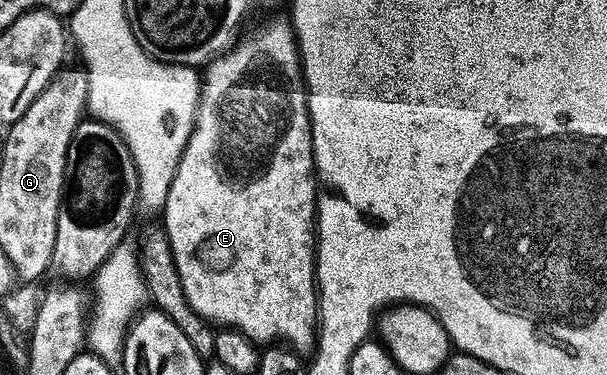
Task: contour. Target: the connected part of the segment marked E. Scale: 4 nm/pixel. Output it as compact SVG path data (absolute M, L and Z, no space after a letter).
M268 21L261 29L256 29L248 38L237 40L236 44L222 57L217 57L207 66L202 77L200 105L196 108L196 126L188 140L182 163L176 172L170 195L166 199L162 216L162 230L169 239L174 263L181 276L182 290L190 307L213 327L223 327L246 335L257 346L272 347L283 343L292 352L312 355L316 352L318 330L320 328L320 307L318 304L318 282L316 279L316 160L312 146L312 120L308 110L308 89L304 85L304 68L300 62L300 49L296 45L296 34L289 22Z

